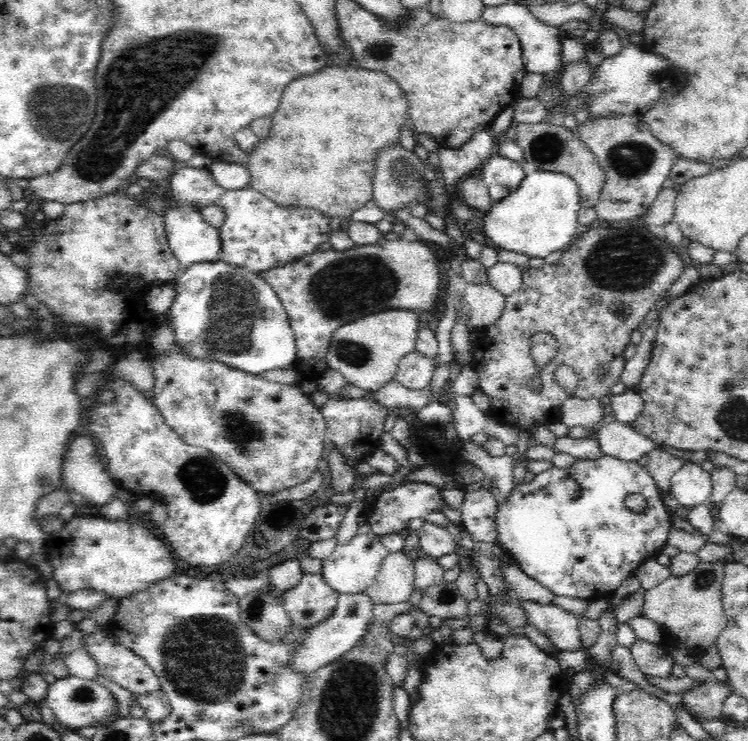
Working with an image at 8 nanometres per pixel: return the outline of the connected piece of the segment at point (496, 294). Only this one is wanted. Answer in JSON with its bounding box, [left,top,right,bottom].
[464,284,506,331]

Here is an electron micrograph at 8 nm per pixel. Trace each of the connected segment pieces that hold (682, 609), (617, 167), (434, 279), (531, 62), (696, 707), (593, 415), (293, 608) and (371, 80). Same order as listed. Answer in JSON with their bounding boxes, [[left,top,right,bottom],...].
[[642,562,727,652],[574,116,678,222],[259,236,442,381],[482,4,563,74],[683,678,732,722],[558,397,603,428],[280,574,338,628],[246,65,409,220]]

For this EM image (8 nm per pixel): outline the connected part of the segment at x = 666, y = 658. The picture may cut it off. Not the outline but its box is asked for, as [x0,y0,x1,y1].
[630,640,674,678]

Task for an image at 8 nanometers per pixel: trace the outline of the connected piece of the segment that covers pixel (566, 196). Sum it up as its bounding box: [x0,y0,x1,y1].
[483,171,579,258]

